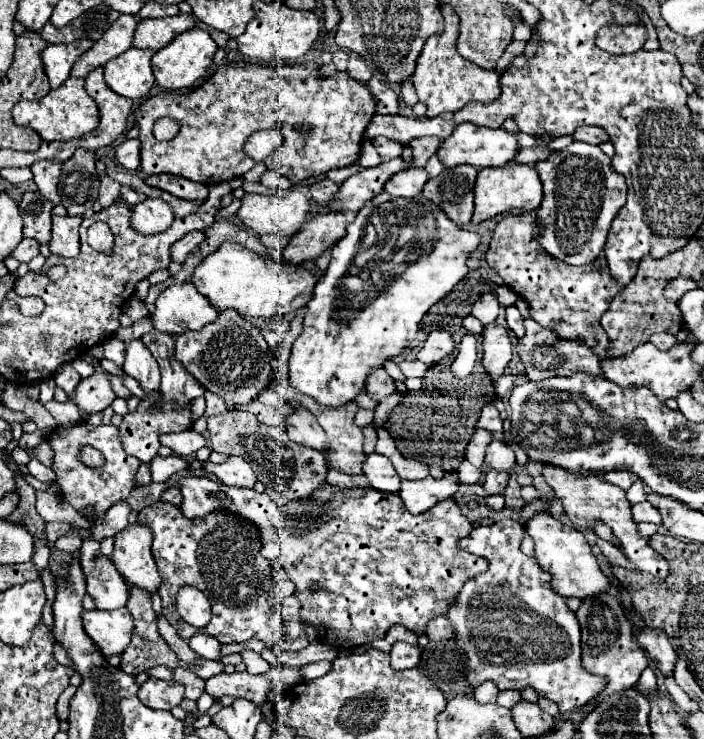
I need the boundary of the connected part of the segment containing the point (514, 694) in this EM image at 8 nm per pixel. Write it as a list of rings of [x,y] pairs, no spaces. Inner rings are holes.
[[[516,690],[499,691],[497,704],[511,710],[521,699],[521,693]]]

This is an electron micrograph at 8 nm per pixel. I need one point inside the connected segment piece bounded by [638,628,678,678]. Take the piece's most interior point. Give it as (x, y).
(656, 645)

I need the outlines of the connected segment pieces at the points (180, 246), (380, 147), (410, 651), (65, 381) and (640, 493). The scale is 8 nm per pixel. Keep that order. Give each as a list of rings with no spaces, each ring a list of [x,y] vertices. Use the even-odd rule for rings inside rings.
[[[192,232],[192,234],[186,234],[184,238],[180,238],[180,242],[176,242],[176,246],[172,246],[172,258],[182,262],[198,244],[202,244],[204,240],[204,232]]]
[[[374,138],[372,144],[376,146],[382,162],[388,162],[388,160],[392,160],[392,158],[402,156],[402,150],[404,150],[404,146],[400,146],[400,144],[394,142],[394,140],[388,140],[388,138]]]
[[[396,642],[390,650],[390,664],[394,670],[408,670],[416,668],[420,662],[422,650],[418,646],[410,646],[404,642]]]
[[[64,364],[56,370],[54,380],[56,380],[56,386],[60,386],[66,394],[72,394],[80,382],[80,374],[72,368],[72,364]]]
[[[640,478],[630,486],[630,490],[626,492],[626,496],[628,496],[628,500],[630,500],[632,504],[646,500],[646,488],[644,488],[644,484],[642,484]]]

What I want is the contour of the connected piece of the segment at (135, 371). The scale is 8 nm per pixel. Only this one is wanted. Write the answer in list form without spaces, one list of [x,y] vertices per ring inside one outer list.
[[[140,340],[126,342],[126,362],[122,370],[138,380],[140,388],[146,394],[154,394],[160,388],[160,370],[156,366],[156,360],[148,350],[144,350],[144,344]]]

